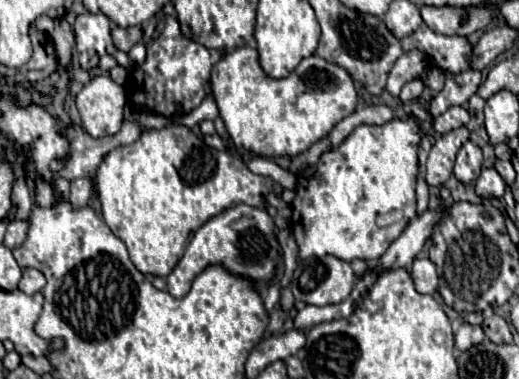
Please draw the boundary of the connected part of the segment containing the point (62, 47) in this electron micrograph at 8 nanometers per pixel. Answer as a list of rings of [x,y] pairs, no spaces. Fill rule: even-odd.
[[[64,18],[56,22],[56,30],[54,30],[52,40],[54,40],[54,46],[56,46],[56,53],[58,53],[58,63],[62,67],[66,67],[70,63],[72,53],[75,50],[75,36],[70,24]]]

